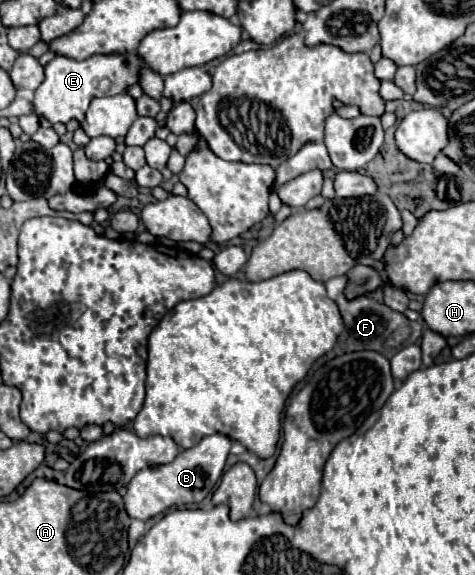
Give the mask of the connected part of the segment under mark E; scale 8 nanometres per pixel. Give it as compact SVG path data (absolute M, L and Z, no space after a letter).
M135 52L133 54L107 54L107 56L95 54L85 60L55 56L49 64L45 64L45 80L35 90L33 112L41 118L47 118L51 124L55 122L67 124L73 118L83 122L89 102L97 96L103 96L103 92L99 90L99 82L103 78L111 80L111 88L107 90L107 94L121 94L125 92L127 86L137 84L141 66L143 66L143 60Z

